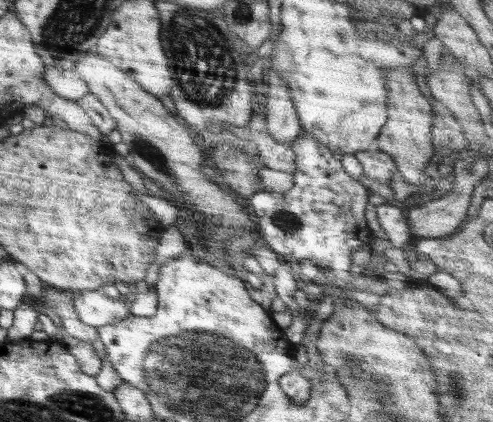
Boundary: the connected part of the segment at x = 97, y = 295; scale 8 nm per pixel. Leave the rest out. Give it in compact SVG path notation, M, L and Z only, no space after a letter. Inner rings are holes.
M101 290L75 291L73 294L72 307L78 318L91 327L103 327L132 315L125 298L113 299Z

